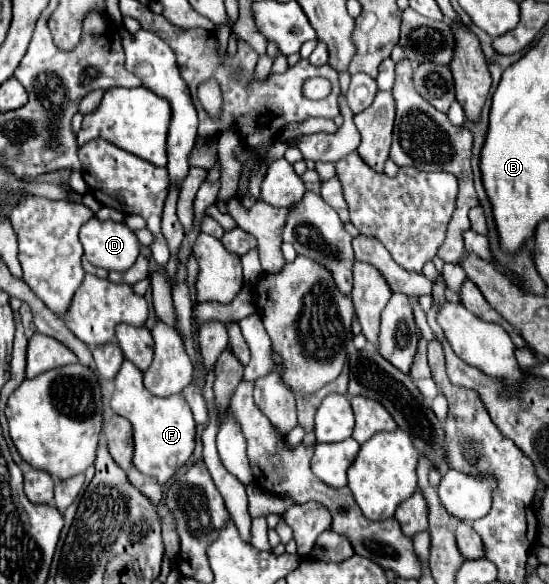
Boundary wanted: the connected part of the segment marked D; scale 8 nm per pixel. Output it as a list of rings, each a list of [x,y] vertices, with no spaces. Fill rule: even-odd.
[[[91,217],[79,233],[85,257],[107,271],[127,271],[139,257],[139,241],[125,223]]]

